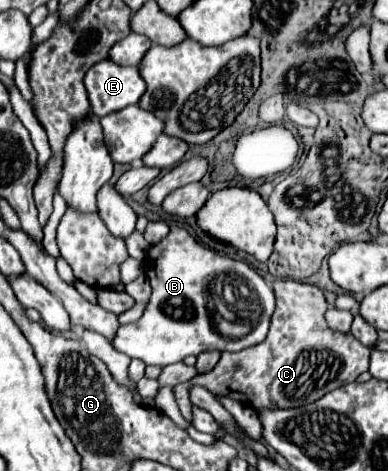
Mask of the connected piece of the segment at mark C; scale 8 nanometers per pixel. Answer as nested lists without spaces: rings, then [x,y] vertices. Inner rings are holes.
[[[280,279],[274,281],[272,289],[276,293],[276,311],[272,315],[268,337],[238,353],[222,353],[210,373],[196,375],[186,383],[176,385],[176,403],[188,423],[192,421],[190,389],[194,385],[208,389],[216,397],[224,395],[234,401],[242,401],[256,411],[292,409],[302,403],[318,401],[328,391],[354,381],[368,369],[370,349],[360,341],[354,341],[352,333],[342,335],[328,329],[324,319],[326,299],[318,287]]]

